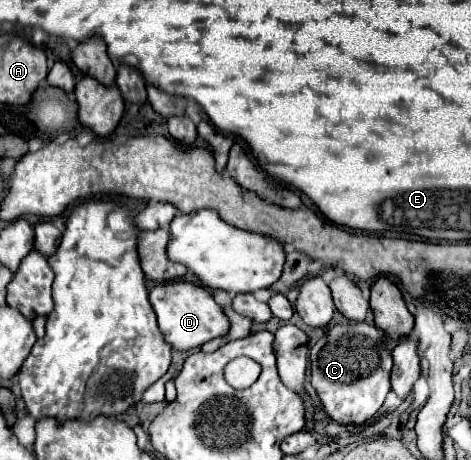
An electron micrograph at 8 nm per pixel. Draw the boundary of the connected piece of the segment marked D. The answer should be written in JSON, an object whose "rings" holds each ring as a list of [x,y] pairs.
{"rings":[[[183,281],[159,283],[149,293],[149,301],[157,315],[159,331],[163,333],[165,343],[169,343],[177,351],[189,351],[201,347],[203,343],[215,337],[223,337],[229,329],[229,321],[223,315],[223,309],[215,303],[213,295],[199,285],[183,283]]]}

